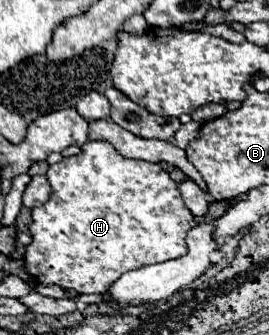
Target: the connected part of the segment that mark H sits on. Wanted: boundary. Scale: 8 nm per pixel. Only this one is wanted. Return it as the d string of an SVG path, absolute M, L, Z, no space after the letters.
M86 141L82 145L82 153L74 155L74 157L66 157L56 165L50 165L48 169L48 181L52 185L52 197L48 199L48 203L44 203L38 209L32 209L32 223L28 227L30 235L32 235L32 243L26 247L26 255L24 255L24 265L26 271L36 277L40 283L44 285L58 285L62 289L74 289L76 293L104 293L120 275L124 275L126 271L144 267L144 265L152 265L152 263L162 263L162 261L170 261L170 259L178 259L182 255L186 255L186 233L194 227L194 215L190 213L190 209L184 205L180 193L178 193L178 185L168 177L168 173L158 165L158 163L148 163L148 161L134 161L134 159L126 159L122 157L110 143L106 141Z

